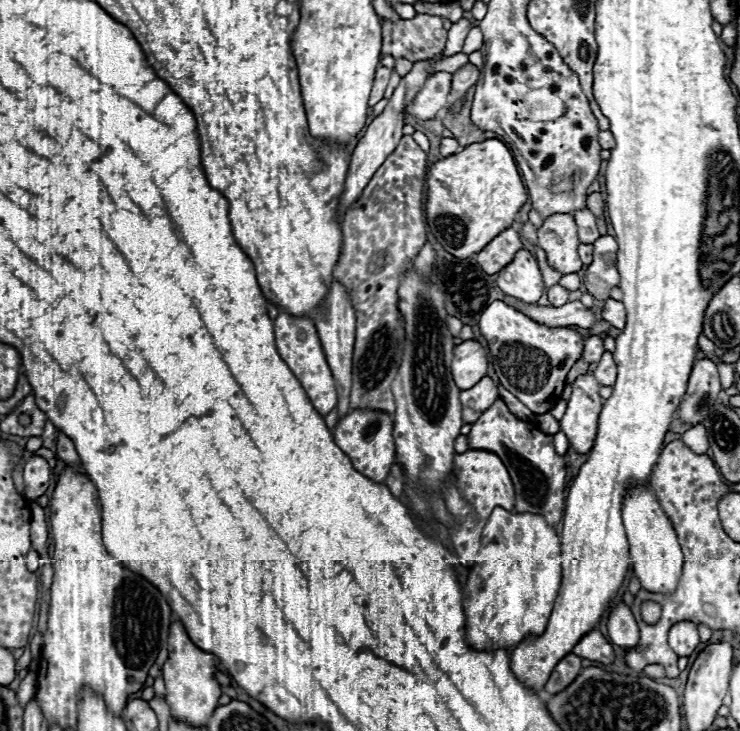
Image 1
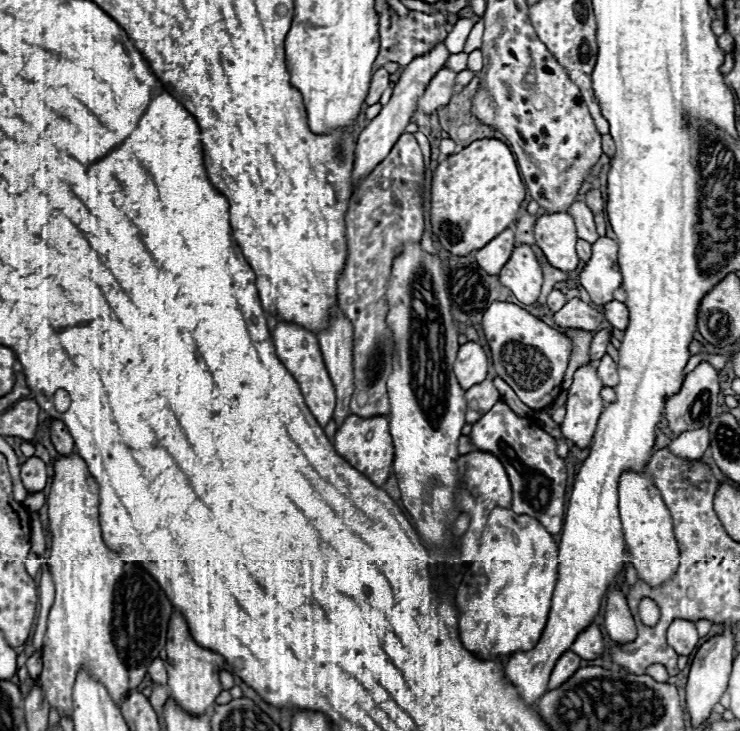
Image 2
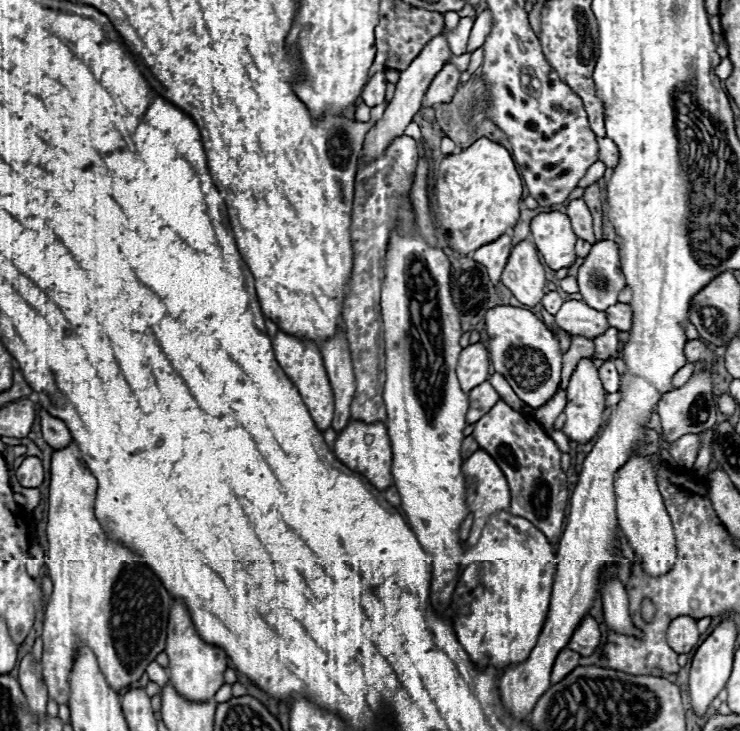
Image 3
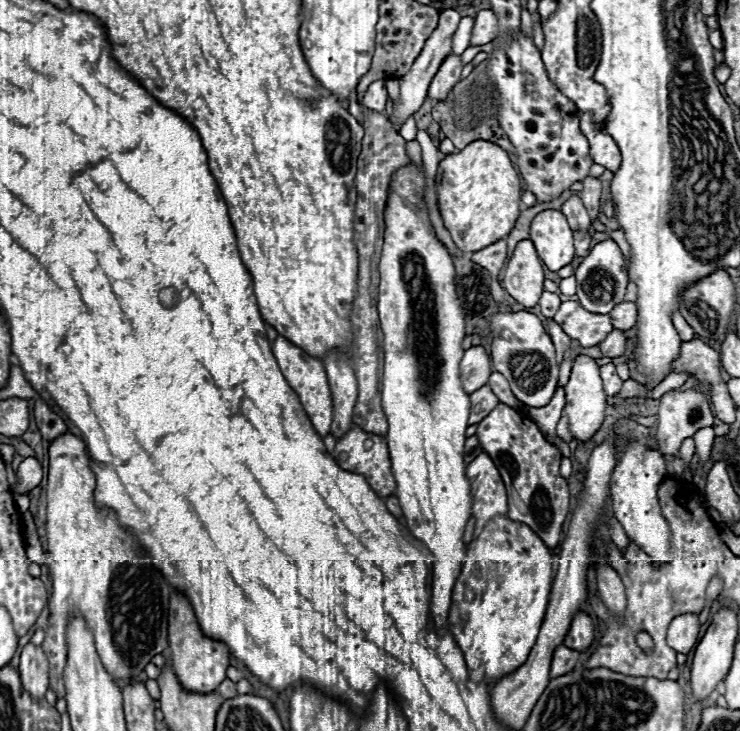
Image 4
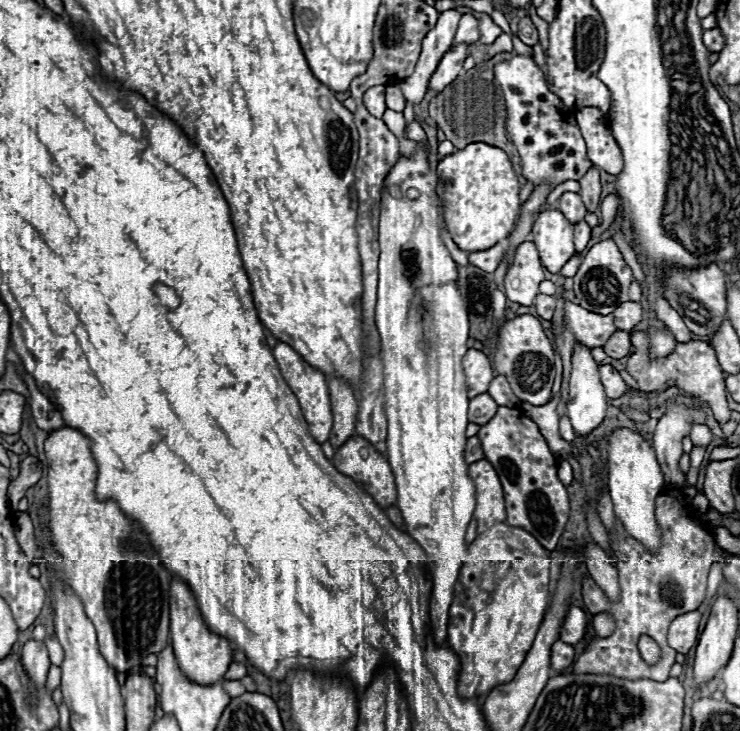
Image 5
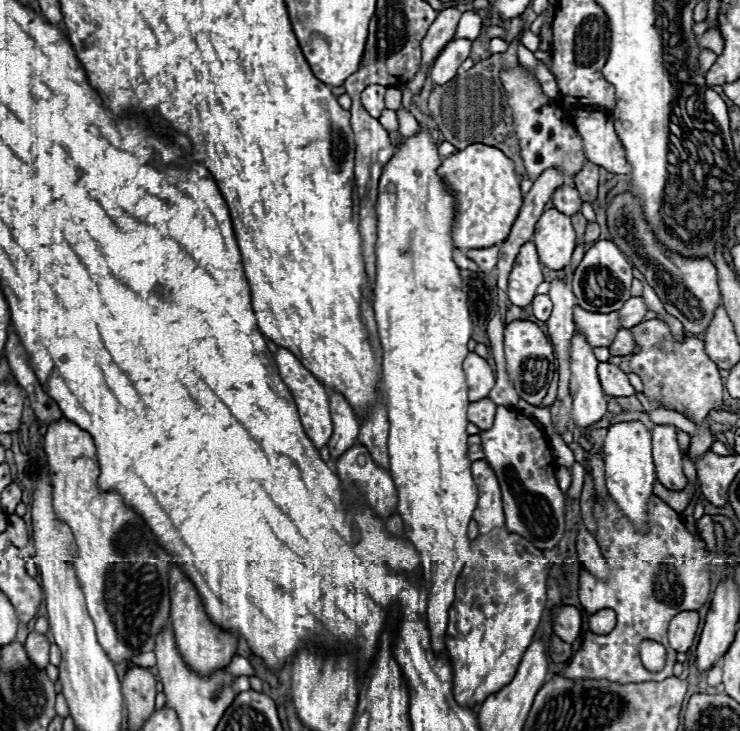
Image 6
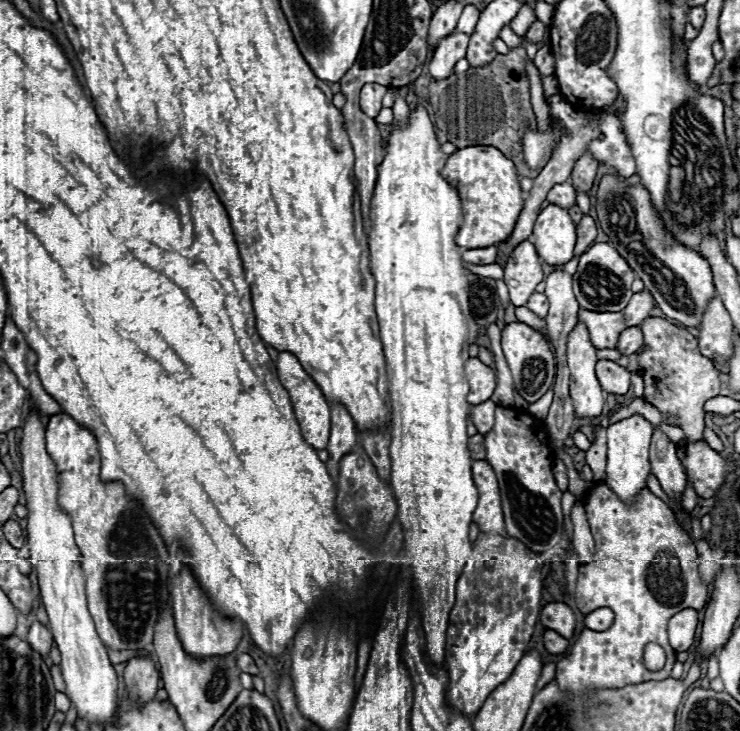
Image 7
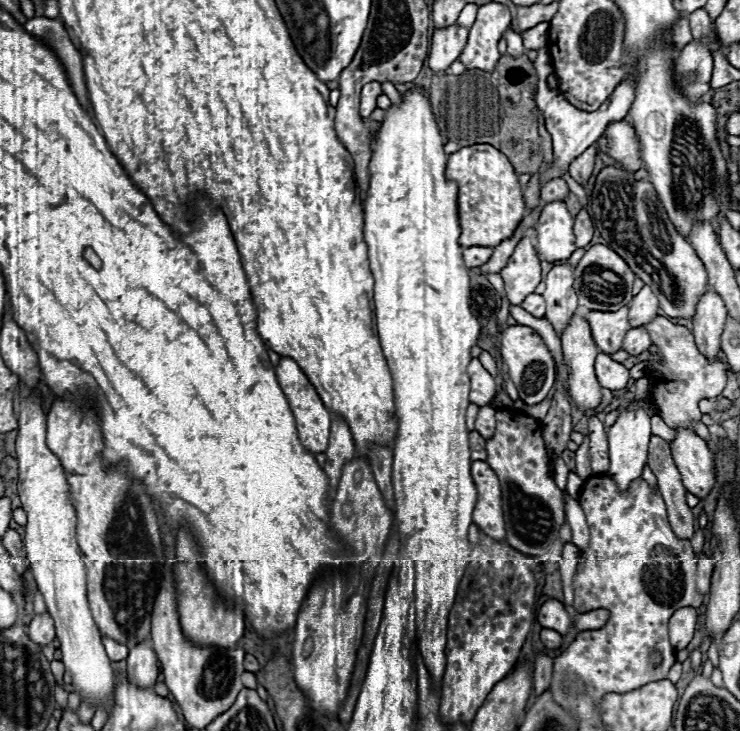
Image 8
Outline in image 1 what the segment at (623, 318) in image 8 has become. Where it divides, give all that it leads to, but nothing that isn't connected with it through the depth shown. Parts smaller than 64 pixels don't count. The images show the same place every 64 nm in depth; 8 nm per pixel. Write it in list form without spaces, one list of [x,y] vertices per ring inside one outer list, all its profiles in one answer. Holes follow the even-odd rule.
[[[510,296],[504,298],[506,304],[514,306],[516,310],[524,312],[532,320],[552,326],[552,328],[562,328],[562,326],[580,326],[580,328],[590,328],[596,322],[596,316],[590,308],[586,308],[580,300],[568,302],[560,308],[554,306],[538,306],[538,304],[524,304],[520,300],[514,300]]]

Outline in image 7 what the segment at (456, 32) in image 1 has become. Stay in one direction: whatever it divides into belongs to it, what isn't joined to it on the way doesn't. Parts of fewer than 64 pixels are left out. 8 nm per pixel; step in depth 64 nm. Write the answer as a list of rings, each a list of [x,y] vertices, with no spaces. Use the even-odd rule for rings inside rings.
[[[464,8],[456,30],[464,32],[464,34],[472,34],[472,30],[476,28],[476,22],[478,22],[478,14],[480,14],[478,8]]]

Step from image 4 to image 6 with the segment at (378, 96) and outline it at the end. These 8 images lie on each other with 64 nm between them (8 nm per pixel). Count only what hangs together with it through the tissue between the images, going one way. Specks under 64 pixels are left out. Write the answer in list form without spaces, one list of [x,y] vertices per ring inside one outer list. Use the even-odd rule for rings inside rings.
[[[370,84],[368,88],[364,88],[362,106],[366,108],[366,112],[370,116],[378,118],[382,114],[382,110],[384,110],[384,92],[386,92],[386,88],[378,86],[378,84]]]

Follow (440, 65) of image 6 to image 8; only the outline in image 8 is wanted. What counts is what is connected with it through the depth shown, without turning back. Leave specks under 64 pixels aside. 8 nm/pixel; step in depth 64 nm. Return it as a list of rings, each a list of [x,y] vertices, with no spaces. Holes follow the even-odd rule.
[[[452,24],[448,28],[436,28],[432,34],[432,46],[428,54],[428,64],[434,72],[446,70],[464,50],[468,30],[464,26]]]

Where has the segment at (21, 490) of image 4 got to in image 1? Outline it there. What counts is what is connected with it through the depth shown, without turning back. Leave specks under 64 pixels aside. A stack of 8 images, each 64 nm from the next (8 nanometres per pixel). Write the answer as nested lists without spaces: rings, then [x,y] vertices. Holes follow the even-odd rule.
[[[32,456],[26,464],[24,464],[24,496],[26,500],[36,500],[38,496],[42,496],[48,488],[48,480],[50,480],[50,466],[44,458],[40,456]]]

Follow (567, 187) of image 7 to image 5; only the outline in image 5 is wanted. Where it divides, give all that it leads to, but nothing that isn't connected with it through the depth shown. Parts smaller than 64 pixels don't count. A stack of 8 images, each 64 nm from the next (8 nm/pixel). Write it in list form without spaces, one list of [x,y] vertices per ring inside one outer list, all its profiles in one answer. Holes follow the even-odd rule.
[[[564,192],[558,200],[558,210],[572,222],[576,224],[578,220],[584,220],[584,214],[586,214],[586,208],[580,200],[580,194],[576,192]]]

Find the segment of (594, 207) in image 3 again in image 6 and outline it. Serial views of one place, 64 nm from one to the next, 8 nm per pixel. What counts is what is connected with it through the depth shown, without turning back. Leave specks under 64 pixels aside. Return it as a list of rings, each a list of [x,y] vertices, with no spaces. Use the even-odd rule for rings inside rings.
[[[586,160],[582,170],[574,176],[576,190],[580,192],[582,200],[586,200],[586,202],[594,202],[596,200],[596,194],[598,194],[598,168],[600,166],[596,166],[596,164]]]

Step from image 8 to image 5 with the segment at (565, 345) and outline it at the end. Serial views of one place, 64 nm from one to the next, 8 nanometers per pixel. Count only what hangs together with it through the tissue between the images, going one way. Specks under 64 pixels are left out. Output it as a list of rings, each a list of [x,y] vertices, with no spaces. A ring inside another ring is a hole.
[[[580,342],[574,346],[574,354],[572,354],[572,376],[570,376],[570,402],[568,402],[568,418],[576,430],[576,434],[584,436],[588,432],[592,432],[606,416],[606,408],[608,408],[608,398],[604,394],[604,386],[600,384],[600,376],[598,376],[598,362],[592,358],[590,348],[584,348]]]

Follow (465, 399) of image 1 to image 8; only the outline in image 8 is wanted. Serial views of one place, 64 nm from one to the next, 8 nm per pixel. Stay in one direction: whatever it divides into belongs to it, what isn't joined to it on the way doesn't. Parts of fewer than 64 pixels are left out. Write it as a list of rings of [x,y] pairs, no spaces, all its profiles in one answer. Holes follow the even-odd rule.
[[[488,404],[488,406],[480,406],[480,412],[478,412],[478,418],[476,418],[476,430],[480,432],[480,436],[484,436],[486,440],[492,438],[494,434],[494,414],[496,410]]]

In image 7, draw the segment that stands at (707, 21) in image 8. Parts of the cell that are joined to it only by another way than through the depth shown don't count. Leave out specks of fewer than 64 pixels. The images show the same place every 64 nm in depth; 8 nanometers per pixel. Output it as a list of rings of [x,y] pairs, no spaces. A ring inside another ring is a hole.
[[[702,6],[692,8],[692,10],[690,10],[690,14],[688,14],[688,20],[690,20],[690,24],[692,24],[696,30],[700,30],[700,28],[702,28],[704,18],[706,18],[706,12],[704,12],[704,8],[702,8]]]

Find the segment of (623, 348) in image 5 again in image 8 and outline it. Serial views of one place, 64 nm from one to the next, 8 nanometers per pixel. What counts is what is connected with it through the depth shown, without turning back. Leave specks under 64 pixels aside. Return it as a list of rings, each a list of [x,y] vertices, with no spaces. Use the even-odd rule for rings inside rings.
[[[638,326],[638,328],[628,330],[628,334],[624,338],[624,344],[622,344],[622,348],[626,352],[630,352],[632,356],[650,350],[650,346],[652,346],[652,340],[650,340],[650,336],[648,336],[648,332],[646,332],[644,326]]]

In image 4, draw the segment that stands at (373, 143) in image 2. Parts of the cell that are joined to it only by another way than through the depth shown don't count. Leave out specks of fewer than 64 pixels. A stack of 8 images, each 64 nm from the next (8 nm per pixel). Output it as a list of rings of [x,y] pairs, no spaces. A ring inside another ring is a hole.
[[[442,10],[442,12],[440,12],[438,28],[432,32],[432,36],[428,36],[428,40],[426,40],[420,56],[416,58],[412,70],[410,70],[406,76],[400,78],[400,104],[394,106],[394,120],[392,120],[392,126],[394,126],[396,130],[398,130],[398,128],[402,126],[402,122],[404,122],[410,114],[414,114],[414,112],[422,106],[422,102],[426,100],[428,84],[432,82],[432,76],[438,72],[440,64],[444,62],[444,56],[448,56],[448,54],[452,52],[452,36],[454,36],[454,32],[456,32],[456,28],[458,28],[460,18],[462,18],[462,16],[460,16],[456,10]]]

